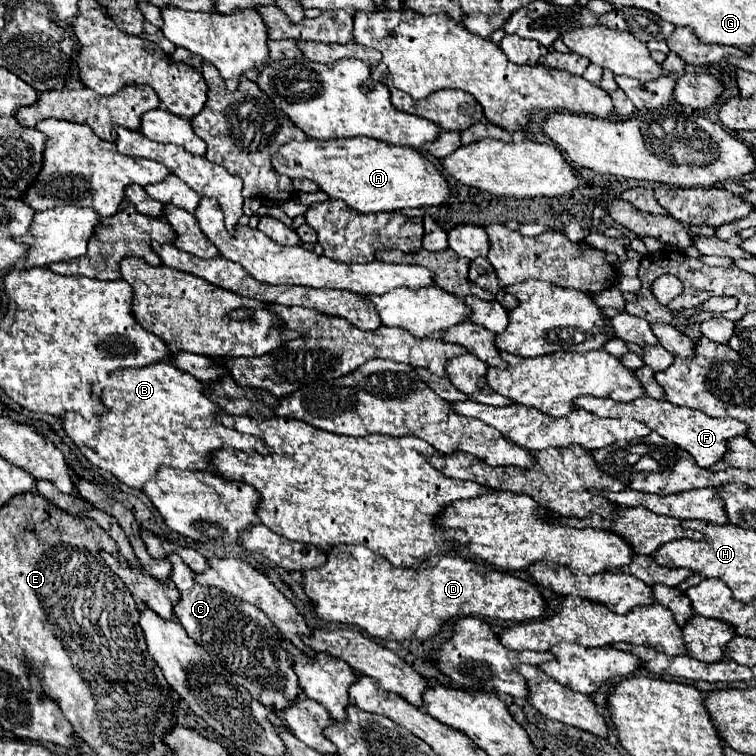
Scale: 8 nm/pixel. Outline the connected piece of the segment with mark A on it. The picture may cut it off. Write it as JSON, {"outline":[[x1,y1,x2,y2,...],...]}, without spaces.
{"outline":[[365,136,325,142,291,140,273,156,273,166,289,178,309,178,317,182,329,198,345,200,351,208,363,214,441,206,451,198,449,182,421,152,409,146,393,146]]}

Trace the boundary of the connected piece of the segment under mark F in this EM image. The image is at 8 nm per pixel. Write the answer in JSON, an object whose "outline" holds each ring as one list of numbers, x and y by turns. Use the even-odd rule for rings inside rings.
{"outline":[[581,396,581,400,577,400,577,408,589,410,597,416,609,416,609,418,617,418,617,416,629,416,635,420,641,420,645,424,649,424,649,428,653,428,655,432,659,432,663,438,671,440,673,444,677,444,679,448,687,450,701,468,711,468,713,464,717,464,725,452,727,452,727,442,733,436,743,436,749,428,735,420,735,418,711,418,699,410,691,410,685,406,675,406,671,402,665,400,653,400,653,398,637,398,633,402,617,402,611,398,595,398,595,396]]}

